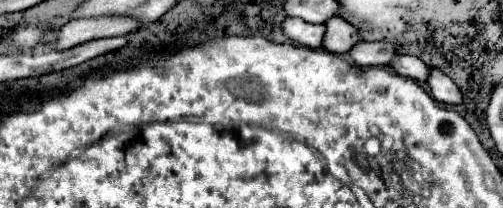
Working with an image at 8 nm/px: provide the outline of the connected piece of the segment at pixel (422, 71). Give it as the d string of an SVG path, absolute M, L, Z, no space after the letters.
M398 55L394 61L392 61L392 67L398 75L402 77L410 77L414 81L420 81L420 83L426 83L428 79L428 65L422 63L418 57L410 57L410 55Z

